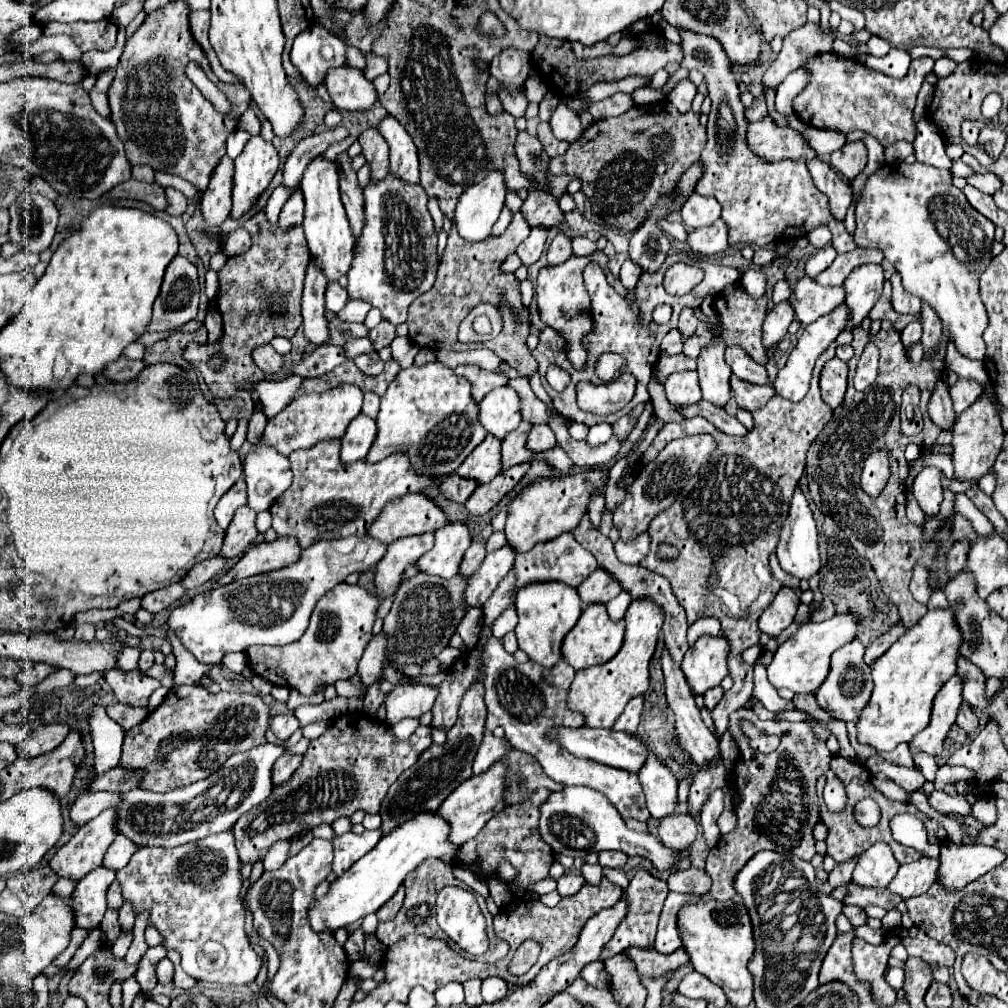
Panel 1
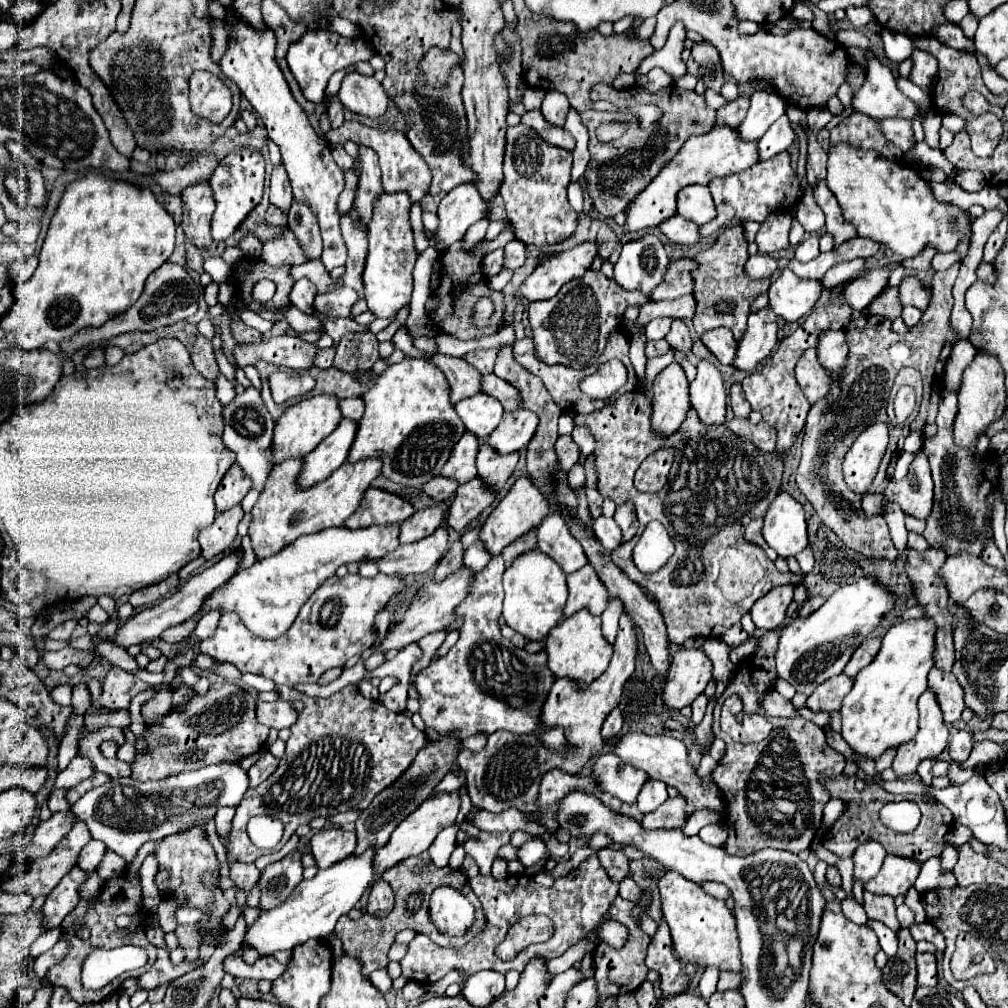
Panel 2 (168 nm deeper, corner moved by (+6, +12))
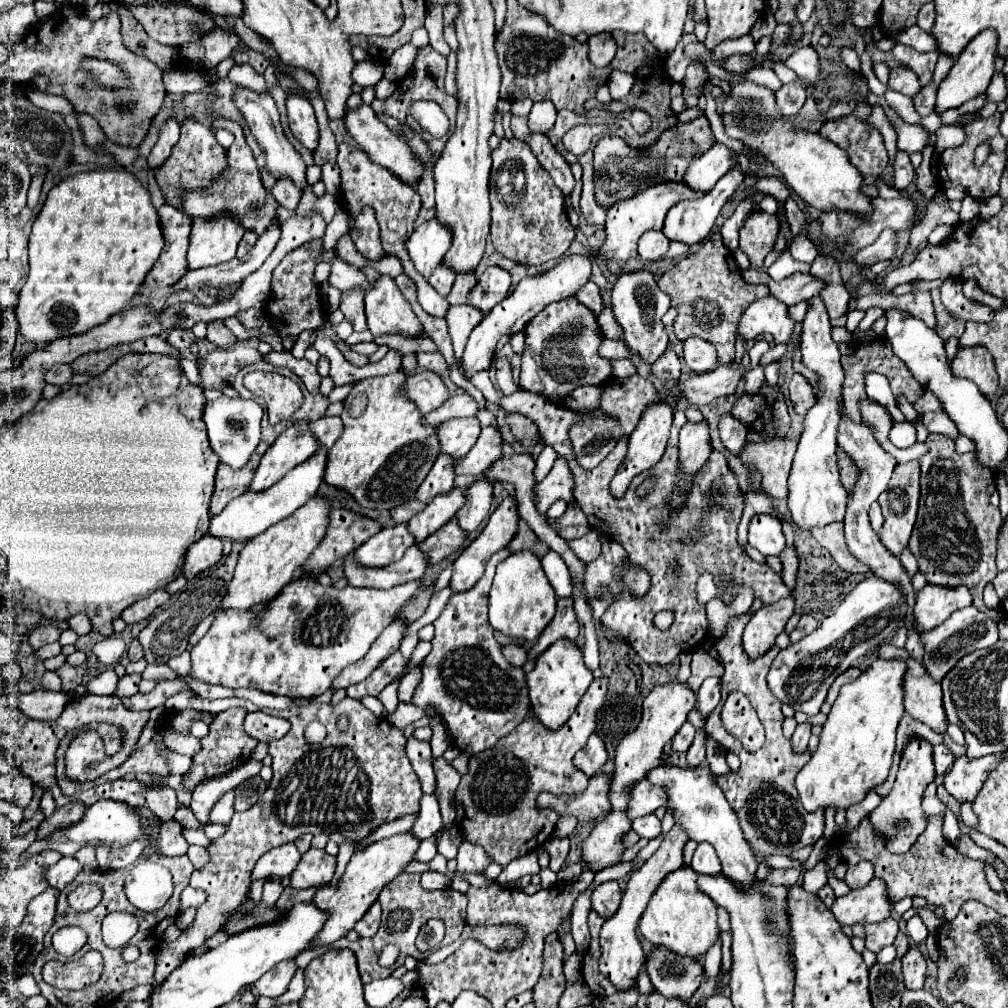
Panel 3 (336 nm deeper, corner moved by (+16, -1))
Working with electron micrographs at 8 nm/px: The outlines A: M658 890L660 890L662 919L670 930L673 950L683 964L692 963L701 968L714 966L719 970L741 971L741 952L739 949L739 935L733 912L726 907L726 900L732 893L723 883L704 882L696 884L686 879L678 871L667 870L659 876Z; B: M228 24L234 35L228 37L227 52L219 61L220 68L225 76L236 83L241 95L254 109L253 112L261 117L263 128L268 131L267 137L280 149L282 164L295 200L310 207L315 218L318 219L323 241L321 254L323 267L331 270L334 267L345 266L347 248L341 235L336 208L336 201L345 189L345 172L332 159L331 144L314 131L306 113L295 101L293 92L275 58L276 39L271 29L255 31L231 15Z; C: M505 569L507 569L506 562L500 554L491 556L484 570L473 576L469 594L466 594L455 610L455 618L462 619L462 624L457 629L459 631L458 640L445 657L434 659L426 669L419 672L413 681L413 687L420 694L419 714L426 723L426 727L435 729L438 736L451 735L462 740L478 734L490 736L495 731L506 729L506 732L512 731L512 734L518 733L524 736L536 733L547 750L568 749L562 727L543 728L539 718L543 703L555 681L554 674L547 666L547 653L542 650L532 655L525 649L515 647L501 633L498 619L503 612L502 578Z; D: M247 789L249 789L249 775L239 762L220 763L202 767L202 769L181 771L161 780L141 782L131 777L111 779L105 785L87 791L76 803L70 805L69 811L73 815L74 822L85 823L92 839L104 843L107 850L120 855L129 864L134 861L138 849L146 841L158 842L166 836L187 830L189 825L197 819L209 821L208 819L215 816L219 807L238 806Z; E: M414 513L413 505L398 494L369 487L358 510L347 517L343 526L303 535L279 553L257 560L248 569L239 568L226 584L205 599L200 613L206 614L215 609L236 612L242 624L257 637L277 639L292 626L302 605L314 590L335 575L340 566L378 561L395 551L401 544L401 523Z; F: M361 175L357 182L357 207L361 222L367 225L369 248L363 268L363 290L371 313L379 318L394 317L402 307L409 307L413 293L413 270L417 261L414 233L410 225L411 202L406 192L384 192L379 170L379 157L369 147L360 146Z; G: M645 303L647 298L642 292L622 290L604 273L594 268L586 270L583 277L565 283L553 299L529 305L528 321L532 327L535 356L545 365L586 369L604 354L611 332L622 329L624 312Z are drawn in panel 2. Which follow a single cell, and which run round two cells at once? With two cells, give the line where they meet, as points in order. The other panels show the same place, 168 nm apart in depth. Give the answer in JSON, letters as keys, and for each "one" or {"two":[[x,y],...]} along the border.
{"A":{"two":[[699,885],[714,897],[725,902]]},"B":"one","C":"one","D":"one","E":{"two":[[400,524],[372,524],[364,528],[355,529],[342,526]]},"F":{"two":[[383,191],[374,202],[372,216],[368,225]]},"G":"one"}

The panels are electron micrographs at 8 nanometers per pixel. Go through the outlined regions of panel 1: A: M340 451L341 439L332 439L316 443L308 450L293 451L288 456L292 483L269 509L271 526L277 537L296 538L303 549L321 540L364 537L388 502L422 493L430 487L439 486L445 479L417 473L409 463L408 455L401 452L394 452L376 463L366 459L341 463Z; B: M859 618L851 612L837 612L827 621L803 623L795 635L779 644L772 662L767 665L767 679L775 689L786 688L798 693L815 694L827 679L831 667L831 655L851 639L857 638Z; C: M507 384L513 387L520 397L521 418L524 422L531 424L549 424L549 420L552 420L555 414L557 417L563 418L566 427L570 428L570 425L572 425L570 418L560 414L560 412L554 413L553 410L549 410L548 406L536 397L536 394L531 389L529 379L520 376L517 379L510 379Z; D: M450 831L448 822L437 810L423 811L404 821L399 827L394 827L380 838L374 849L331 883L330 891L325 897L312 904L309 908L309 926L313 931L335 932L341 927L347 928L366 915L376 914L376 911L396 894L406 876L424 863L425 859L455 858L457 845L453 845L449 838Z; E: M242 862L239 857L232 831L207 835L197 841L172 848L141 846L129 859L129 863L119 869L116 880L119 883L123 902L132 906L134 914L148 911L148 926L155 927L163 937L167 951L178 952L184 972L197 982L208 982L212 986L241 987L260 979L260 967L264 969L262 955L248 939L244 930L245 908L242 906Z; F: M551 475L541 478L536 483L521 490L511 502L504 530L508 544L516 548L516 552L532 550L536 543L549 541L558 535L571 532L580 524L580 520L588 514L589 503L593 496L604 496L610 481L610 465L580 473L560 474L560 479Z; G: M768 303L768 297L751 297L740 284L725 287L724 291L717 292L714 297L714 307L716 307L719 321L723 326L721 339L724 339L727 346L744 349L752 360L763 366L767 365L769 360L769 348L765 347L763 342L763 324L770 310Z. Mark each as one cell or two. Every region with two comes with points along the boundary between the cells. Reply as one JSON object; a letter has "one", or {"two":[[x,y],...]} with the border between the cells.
{"A":"one","B":"one","C":"one","D":"one","E":"one","F":"one","G":"one"}

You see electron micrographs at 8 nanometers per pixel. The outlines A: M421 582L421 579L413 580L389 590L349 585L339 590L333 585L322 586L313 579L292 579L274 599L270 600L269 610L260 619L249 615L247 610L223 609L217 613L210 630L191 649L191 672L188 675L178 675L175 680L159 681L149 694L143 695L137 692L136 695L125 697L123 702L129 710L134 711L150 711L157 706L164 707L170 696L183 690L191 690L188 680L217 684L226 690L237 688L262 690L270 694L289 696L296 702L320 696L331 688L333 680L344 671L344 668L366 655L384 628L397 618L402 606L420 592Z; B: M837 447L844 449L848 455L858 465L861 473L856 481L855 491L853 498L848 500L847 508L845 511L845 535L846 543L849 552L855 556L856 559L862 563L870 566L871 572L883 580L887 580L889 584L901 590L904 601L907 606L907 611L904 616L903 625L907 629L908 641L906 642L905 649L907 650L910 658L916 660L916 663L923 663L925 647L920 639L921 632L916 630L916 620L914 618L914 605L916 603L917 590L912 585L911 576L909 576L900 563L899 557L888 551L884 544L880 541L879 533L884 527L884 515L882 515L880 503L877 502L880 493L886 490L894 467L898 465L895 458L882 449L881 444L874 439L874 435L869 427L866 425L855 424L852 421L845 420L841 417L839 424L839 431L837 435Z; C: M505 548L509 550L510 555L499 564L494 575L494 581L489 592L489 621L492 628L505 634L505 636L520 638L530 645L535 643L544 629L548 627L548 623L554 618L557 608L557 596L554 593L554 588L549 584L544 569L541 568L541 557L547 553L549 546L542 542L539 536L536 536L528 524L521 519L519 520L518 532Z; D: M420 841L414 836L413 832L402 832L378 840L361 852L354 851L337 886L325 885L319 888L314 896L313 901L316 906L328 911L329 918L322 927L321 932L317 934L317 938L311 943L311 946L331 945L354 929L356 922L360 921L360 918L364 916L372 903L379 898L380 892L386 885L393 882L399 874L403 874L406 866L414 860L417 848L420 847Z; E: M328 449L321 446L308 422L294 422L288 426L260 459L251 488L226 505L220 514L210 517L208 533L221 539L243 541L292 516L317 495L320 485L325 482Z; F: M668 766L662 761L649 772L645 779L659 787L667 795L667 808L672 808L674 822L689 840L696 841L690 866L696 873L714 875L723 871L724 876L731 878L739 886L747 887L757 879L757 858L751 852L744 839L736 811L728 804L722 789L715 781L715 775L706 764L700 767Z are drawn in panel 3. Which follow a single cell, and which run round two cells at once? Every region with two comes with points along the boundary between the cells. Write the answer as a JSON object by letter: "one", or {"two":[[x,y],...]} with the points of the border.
{"A":"one","B":{"two":[[876,501],[869,506],[868,516],[870,526],[878,533]]},"C":{"two":[[510,554],[516,551],[528,550],[540,559]]},"D":"one","E":{"two":[[321,446],[269,487],[259,491],[249,489]]},"F":{"two":[[697,842],[704,840],[714,849],[720,862],[721,870]]}}

